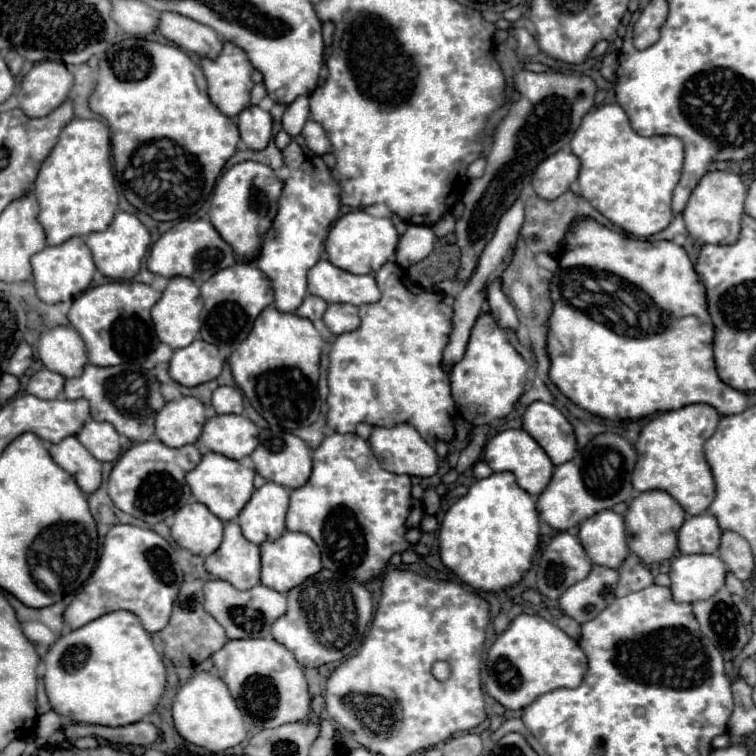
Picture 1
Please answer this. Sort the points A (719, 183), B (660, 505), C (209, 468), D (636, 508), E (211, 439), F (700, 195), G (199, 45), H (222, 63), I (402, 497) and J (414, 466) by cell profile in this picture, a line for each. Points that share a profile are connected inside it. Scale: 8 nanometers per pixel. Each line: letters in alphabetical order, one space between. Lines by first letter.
A F
B D
C
E
G
H
I
J

